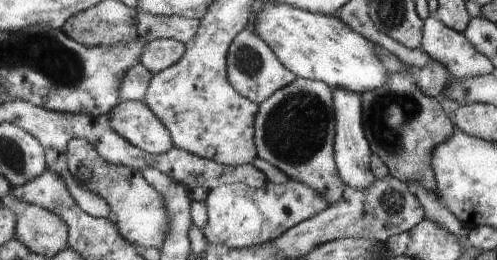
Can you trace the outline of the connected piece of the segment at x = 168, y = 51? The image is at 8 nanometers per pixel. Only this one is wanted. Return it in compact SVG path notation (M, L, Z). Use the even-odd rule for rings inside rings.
M160 39L147 42L141 63L157 75L179 63L187 51L186 43L176 39Z

